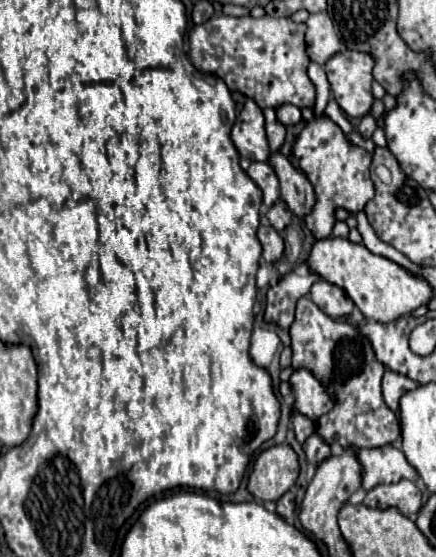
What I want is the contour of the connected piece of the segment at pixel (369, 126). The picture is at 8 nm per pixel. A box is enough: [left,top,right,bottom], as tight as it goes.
[359,113,377,139]

